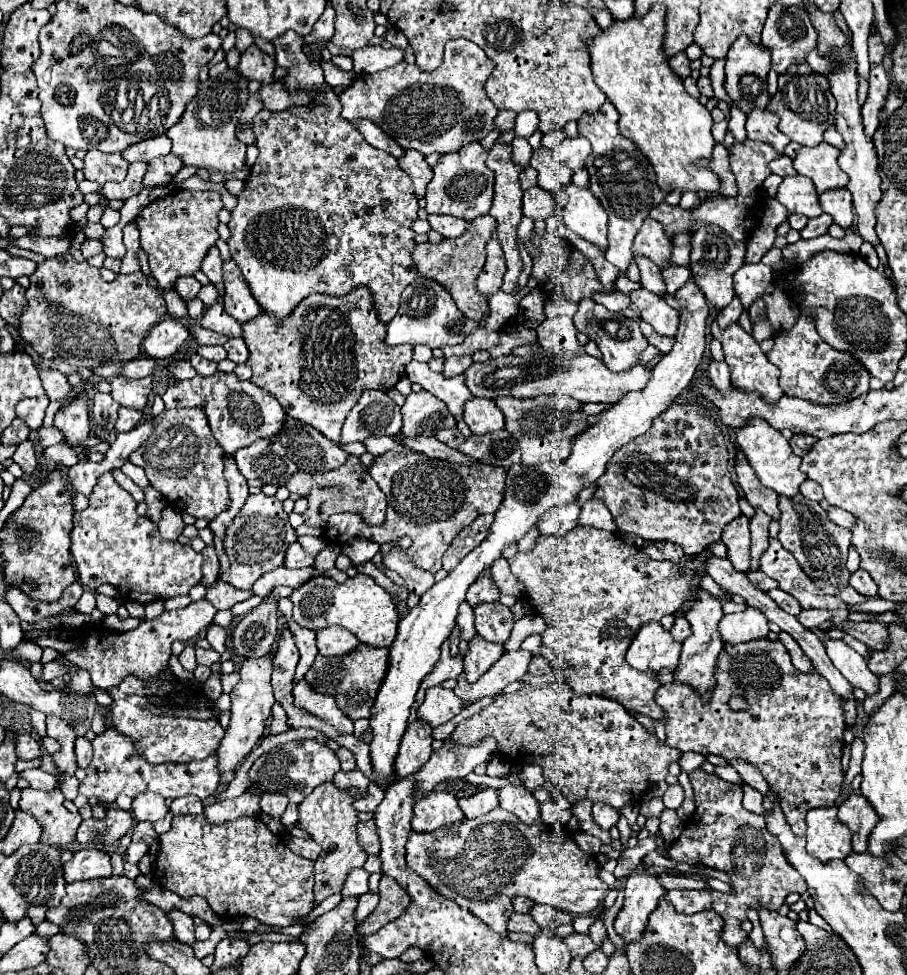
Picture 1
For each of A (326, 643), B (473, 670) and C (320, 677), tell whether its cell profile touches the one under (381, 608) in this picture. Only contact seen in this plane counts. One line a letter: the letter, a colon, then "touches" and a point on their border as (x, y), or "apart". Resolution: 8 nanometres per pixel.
A: touches (344, 628)
B: apart
C: touches (373, 646)

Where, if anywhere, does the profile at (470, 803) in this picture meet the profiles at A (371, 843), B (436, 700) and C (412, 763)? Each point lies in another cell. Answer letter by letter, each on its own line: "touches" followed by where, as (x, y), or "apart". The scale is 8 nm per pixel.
A: apart
B: apart
C: apart

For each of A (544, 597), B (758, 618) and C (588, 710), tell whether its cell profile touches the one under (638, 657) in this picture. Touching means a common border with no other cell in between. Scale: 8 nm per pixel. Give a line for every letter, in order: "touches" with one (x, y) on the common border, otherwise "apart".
A: touches (628, 648)
B: apart
C: apart

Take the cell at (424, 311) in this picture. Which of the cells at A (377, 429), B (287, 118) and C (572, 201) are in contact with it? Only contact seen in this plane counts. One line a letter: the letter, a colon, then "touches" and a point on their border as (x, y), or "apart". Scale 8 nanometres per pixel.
A: apart
B: touches (400, 299)
C: apart

